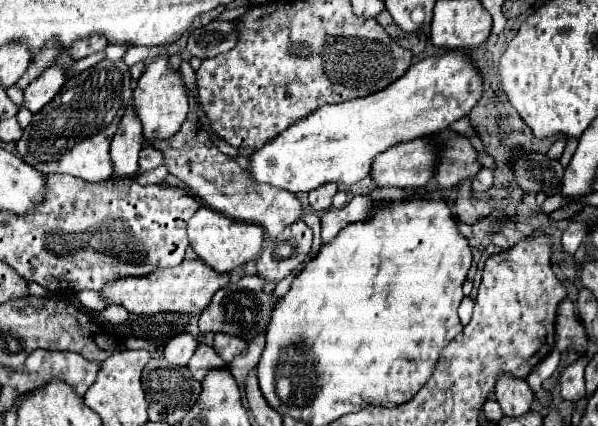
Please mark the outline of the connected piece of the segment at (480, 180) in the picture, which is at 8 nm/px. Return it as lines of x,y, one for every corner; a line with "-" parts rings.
483,167
483,169
471,179
471,183
473,183
473,191
485,191
485,189
489,189
489,187
493,185
493,171
487,169
487,167

